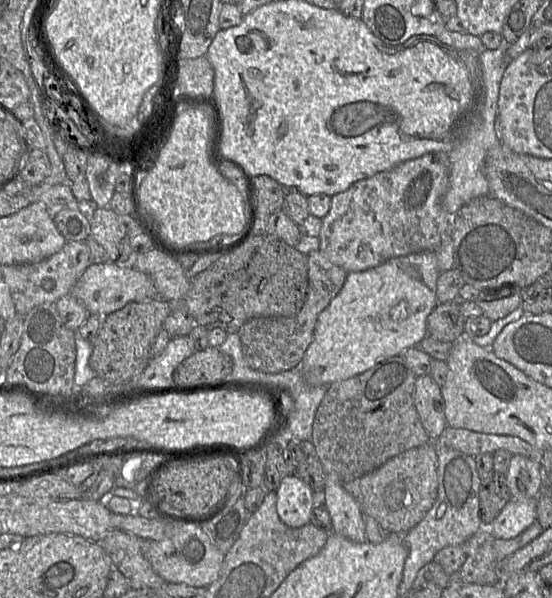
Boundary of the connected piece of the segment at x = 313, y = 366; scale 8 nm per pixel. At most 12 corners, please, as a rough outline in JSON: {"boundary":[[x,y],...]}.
{"boundary":[[435,251],[348,273],[301,360],[329,386],[419,347]]}

